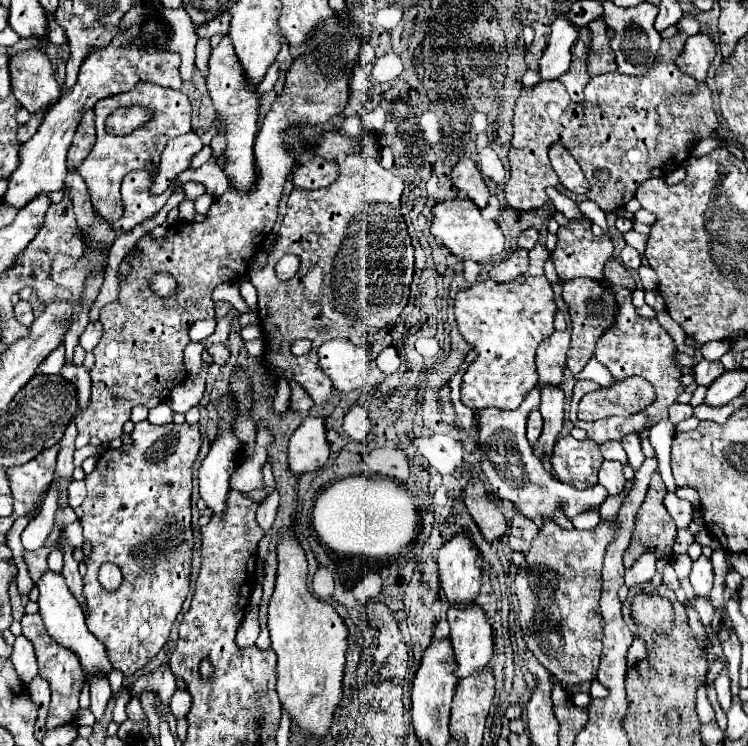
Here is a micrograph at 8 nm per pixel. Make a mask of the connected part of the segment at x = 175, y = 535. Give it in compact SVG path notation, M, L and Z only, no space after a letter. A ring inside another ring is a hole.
M142 420L130 434L132 444L122 444L116 450L106 450L98 456L96 468L86 476L88 496L82 502L84 516L80 524L84 538L92 542L92 554L86 558L88 572L84 576L84 596L88 600L88 630L106 646L112 668L130 676L142 670L168 642L172 624L182 610L188 596L194 532L192 532L192 464L200 450L198 424L150 424ZM104 562L114 562L122 570L122 584L118 590L108 592L96 580L98 568Z

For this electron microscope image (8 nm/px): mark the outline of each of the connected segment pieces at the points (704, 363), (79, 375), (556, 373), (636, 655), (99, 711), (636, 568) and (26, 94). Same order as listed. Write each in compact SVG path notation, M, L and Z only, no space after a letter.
M704 358L694 366L696 384L702 384L702 386L712 384L722 372L724 372L724 368L722 368L720 362L710 362L710 360L704 360Z
M66 364L62 368L64 380L68 380L76 388L76 398L78 398L78 412L88 408L90 404L90 374L86 372L84 366L74 366Z
M554 332L544 344L540 344L536 352L536 368L538 368L538 382L540 388L544 386L562 386L564 380L564 364L566 352L570 344L568 332Z
M634 638L634 644L632 644L630 654L628 654L628 666L632 666L632 664L634 664L634 662L638 662L638 660L642 660L644 656L646 656L644 642L642 642L642 640L638 640L638 638Z
M96 674L96 676L88 676L88 684L90 684L90 712L96 716L96 720L102 718L106 702L112 696L110 690L110 682L106 674Z
M654 548L644 552L636 560L636 564L626 570L626 586L632 588L636 584L644 584L644 582L652 580L654 572L656 572L656 562L658 562L658 552Z
M28 48L12 54L10 80L14 96L28 112L40 112L60 98L60 86L42 48Z

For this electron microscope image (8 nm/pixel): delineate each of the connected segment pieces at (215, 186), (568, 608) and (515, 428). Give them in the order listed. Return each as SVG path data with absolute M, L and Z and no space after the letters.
M210 158L206 164L202 164L198 170L194 168L188 168L186 172L182 172L178 178L176 178L178 184L186 184L186 182L200 182L206 186L208 194L212 198L218 198L220 194L224 194L228 190L228 182L226 182L226 176L222 172L222 168L218 166L216 158Z
M618 516L612 520L602 520L594 530L564 530L556 522L544 524L544 528L532 540L532 548L518 568L516 574L516 596L520 606L520 624L526 646L534 652L538 662L560 682L564 688L580 686L582 682L596 680L600 654L602 654L602 630L604 618L600 614L600 572L608 544L614 542L616 532L620 528Z
M532 388L526 392L524 402L516 410L500 412L496 408L484 408L478 412L478 430L480 430L480 452L482 452L482 470L490 480L490 492L496 498L518 500L524 496L526 486L542 482L542 462L532 454L532 446L526 440L526 420L530 410L540 406L540 390Z

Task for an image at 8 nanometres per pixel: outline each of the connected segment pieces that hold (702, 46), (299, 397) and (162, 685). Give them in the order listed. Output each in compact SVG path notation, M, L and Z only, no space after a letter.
M694 34L686 40L680 56L676 58L676 66L694 78L698 84L704 84L708 78L710 62L714 60L714 40L708 34Z
M293 379L289 380L291 389L290 408L298 411L308 411L314 405L313 400L303 387Z
M170 662L162 664L160 668L140 676L131 687L131 695L136 696L143 690L152 690L154 694L158 694L162 704L168 704L172 694L176 692L176 676L170 668Z

